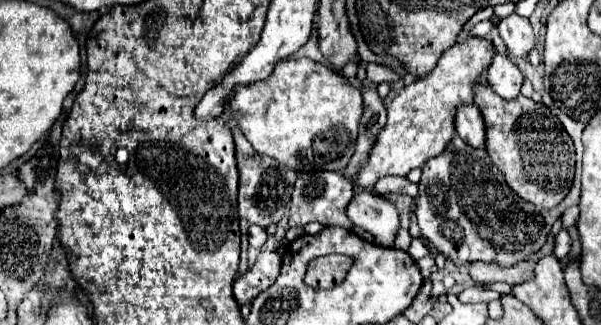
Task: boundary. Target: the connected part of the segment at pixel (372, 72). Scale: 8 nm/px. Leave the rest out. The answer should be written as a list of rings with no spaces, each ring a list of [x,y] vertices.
[[[369,63],[369,65],[367,65],[367,79],[369,79],[371,83],[383,83],[383,81],[391,83],[391,81],[399,81],[401,75],[397,75],[395,71],[391,71],[391,69],[385,67],[385,65]]]

